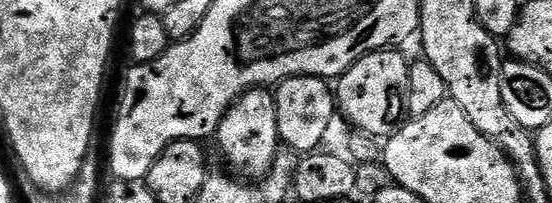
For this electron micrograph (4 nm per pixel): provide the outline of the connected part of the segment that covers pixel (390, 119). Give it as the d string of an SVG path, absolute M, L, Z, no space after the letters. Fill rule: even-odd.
M400 50L371 52L352 65L334 84L334 95L339 115L345 116L355 131L373 138L387 138L400 127L406 116L408 103L409 61L404 61Z

